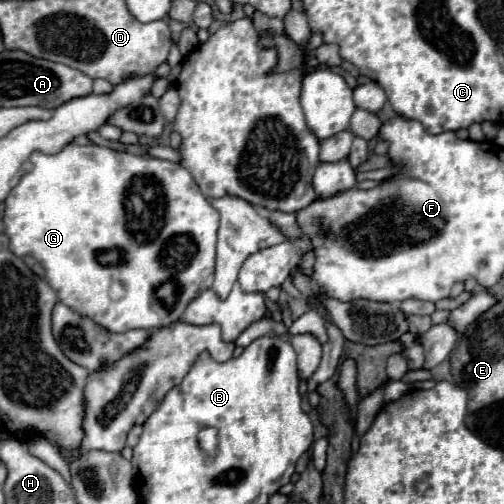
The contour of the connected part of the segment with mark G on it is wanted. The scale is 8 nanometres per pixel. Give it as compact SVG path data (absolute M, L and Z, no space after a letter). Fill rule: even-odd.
M69 144L53 156L33 152L31 164L31 172L21 178L21 182L9 192L5 200L5 234L9 236L9 248L13 254L21 258L29 254L41 262L49 286L57 292L63 304L111 332L127 332L133 328L155 330L177 322L189 300L199 296L201 288L211 286L219 214L211 208L199 186L193 182L193 176L183 166L159 158L143 158L129 152L117 152L103 146L79 144ZM157 182L165 184L165 206L161 206L161 212L159 200L163 194ZM113 248L121 252L123 262L101 264L99 254ZM165 280L179 284L181 290L181 298L175 300L171 310L165 308L165 304L157 298L157 288L165 284Z

